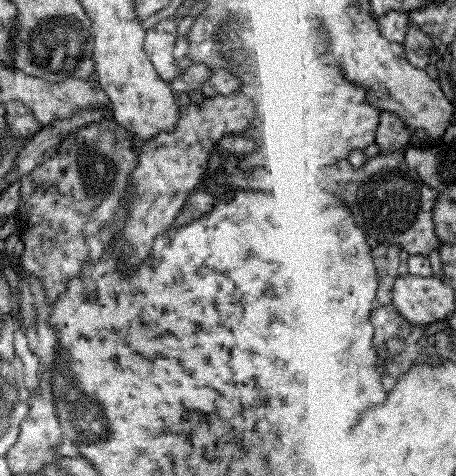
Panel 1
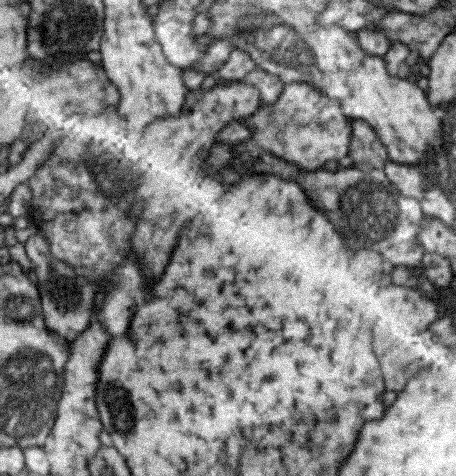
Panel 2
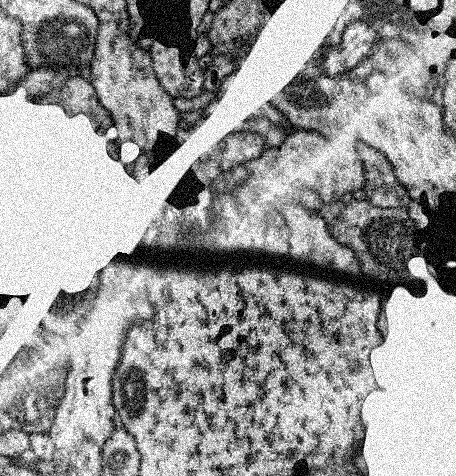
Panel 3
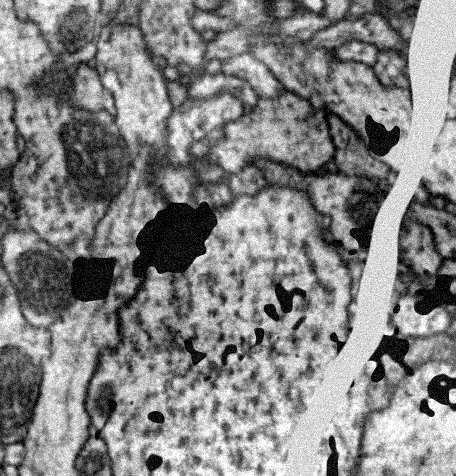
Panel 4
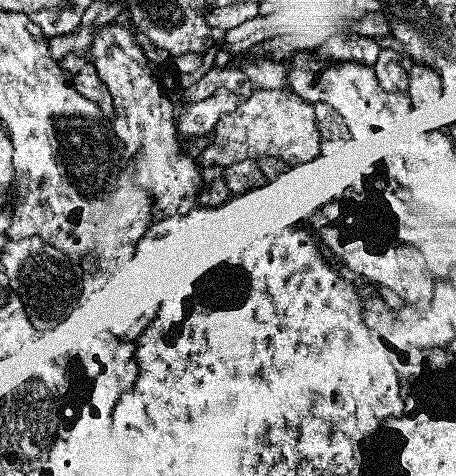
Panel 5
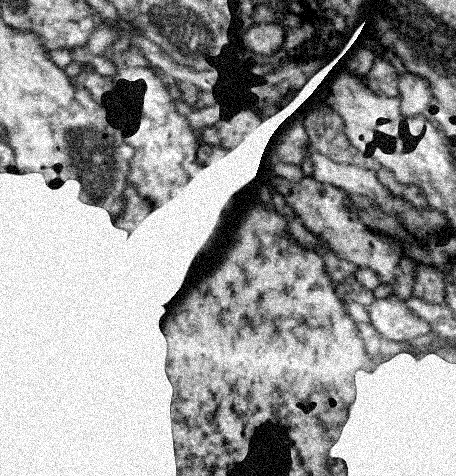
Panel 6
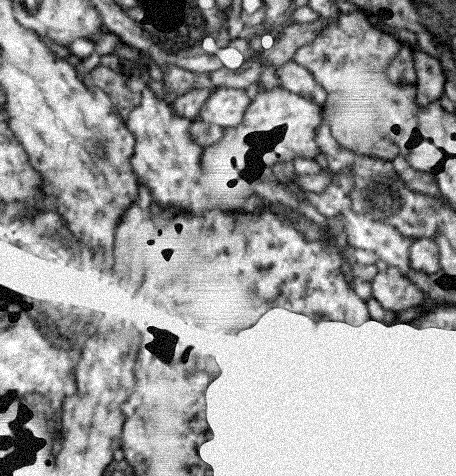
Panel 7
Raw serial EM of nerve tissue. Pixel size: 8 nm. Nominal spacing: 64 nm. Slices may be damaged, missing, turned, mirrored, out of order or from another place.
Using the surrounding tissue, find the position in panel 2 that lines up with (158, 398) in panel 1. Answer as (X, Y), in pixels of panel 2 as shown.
(175, 391)

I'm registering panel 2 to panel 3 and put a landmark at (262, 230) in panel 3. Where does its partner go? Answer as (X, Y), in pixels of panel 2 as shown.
(244, 204)

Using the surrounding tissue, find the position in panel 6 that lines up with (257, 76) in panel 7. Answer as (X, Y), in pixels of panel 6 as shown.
(270, 102)

